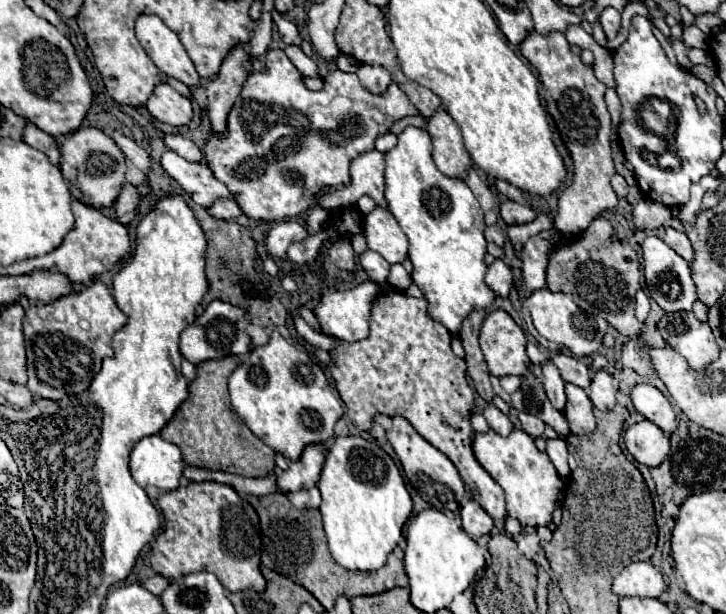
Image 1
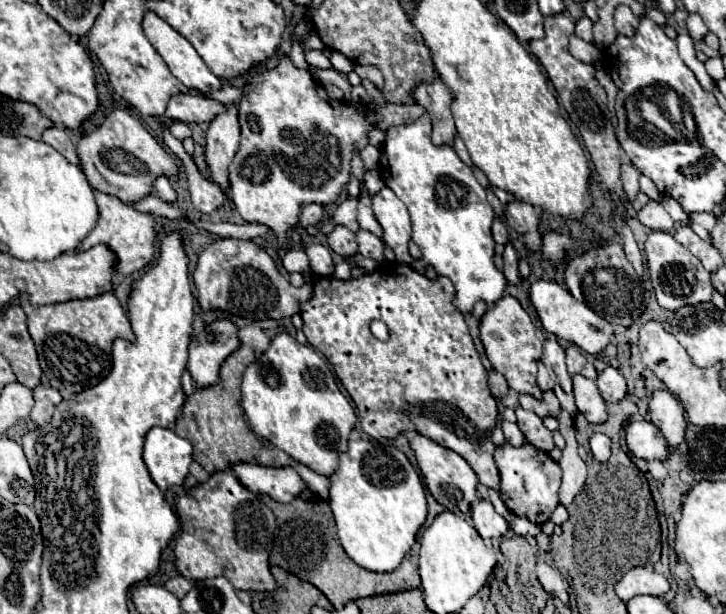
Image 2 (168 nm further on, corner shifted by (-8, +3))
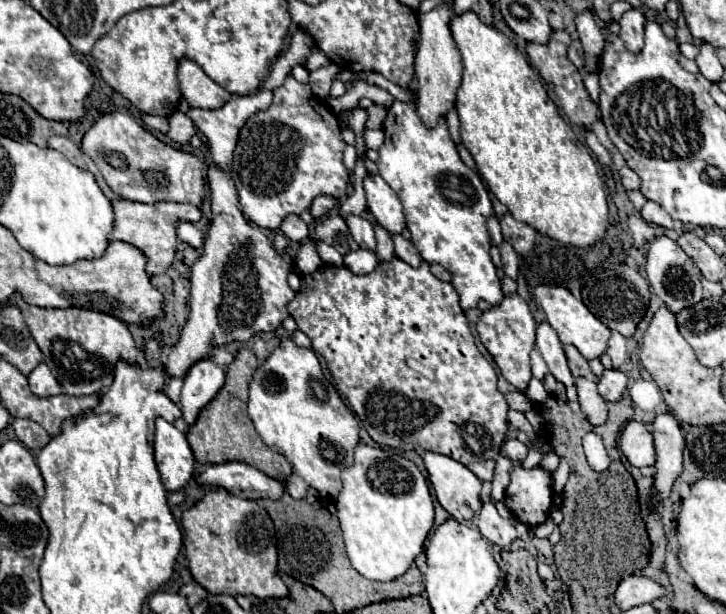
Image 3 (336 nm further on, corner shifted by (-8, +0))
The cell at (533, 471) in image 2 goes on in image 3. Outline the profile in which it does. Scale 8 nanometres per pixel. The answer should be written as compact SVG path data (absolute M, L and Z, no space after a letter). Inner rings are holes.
M515 464L511 484L505 492L505 504L515 518L531 528L545 522L553 506L551 474L541 468L525 470L521 464Z

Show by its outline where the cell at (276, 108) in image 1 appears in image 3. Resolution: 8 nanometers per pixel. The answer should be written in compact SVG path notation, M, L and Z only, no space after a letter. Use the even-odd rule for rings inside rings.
M289 74L283 86L275 88L273 104L245 122L243 138L239 134L231 178L239 194L241 212L261 228L279 228L287 214L303 214L303 210L307 210L313 198L319 194L331 194L333 198L345 196L349 172L343 164L343 150L345 142L341 138L337 116L325 110L325 106L311 94L307 84L297 82L293 74Z

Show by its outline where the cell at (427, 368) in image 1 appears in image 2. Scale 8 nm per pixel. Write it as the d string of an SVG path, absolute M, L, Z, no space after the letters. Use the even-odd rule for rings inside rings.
M387 261L359 279L339 281L319 275L313 279L321 281L313 281L315 295L301 307L301 317L305 321L303 333L309 345L321 351L333 365L339 381L355 401L363 431L373 439L377 439L377 435L393 439L397 433L411 431L413 427L417 433L459 453L473 467L483 487L501 491L499 471L493 463L495 445L491 441L491 429L497 425L497 403L489 393L487 371L481 365L463 315L459 315L451 303L455 297L453 283L443 277L429 281L411 265L399 261ZM373 319L389 327L387 341L375 339L369 331Z

